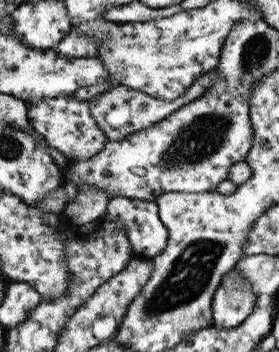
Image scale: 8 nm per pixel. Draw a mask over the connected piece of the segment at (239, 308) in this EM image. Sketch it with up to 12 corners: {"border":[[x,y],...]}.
{"border":[[235,267],[214,295],[214,323],[235,329],[254,313],[254,288]]}

